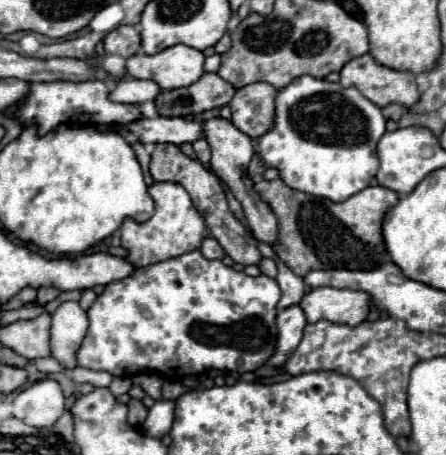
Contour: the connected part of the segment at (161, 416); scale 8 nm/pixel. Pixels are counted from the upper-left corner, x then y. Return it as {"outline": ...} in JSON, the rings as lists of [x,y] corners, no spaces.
{"outline":[[[155,401],[155,405],[149,409],[149,415],[145,423],[141,425],[141,433],[147,437],[161,439],[169,433],[173,423],[173,401]]]}

